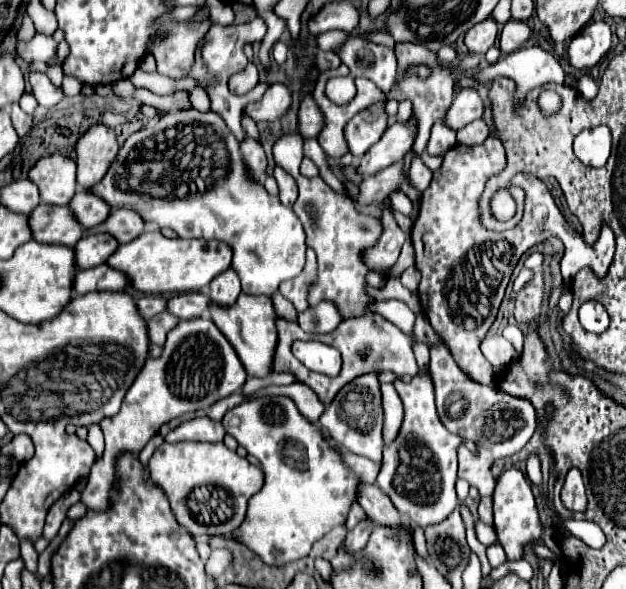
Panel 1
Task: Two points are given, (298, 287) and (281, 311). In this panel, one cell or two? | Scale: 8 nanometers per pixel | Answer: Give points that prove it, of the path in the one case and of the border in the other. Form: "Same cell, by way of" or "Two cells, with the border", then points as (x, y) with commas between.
Two cells, with the border (278, 290), (286, 299), (288, 299), (288, 301), (291, 301), (294, 304), (297, 314)

